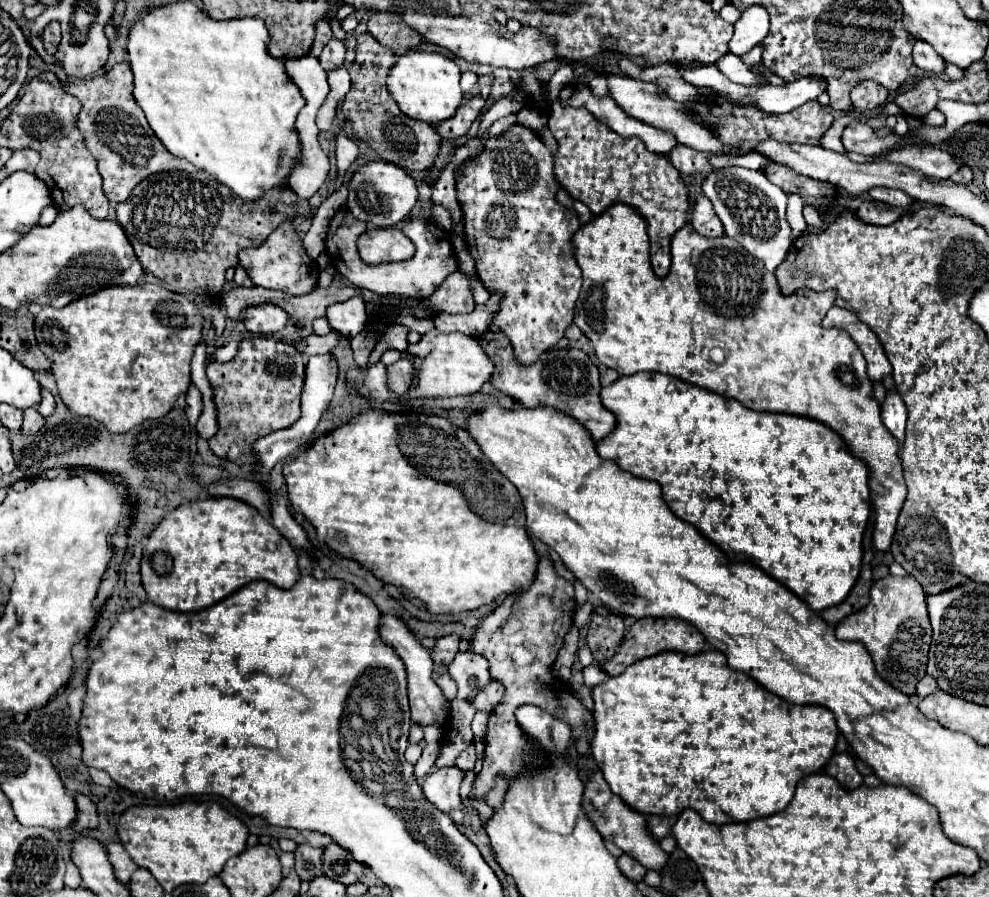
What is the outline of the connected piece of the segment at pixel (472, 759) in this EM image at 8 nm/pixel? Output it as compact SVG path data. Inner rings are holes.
M471 745L469 749L463 751L463 755L459 755L459 759L457 759L455 765L457 765L463 773L467 773L467 771L473 771L475 763L477 763L477 755L475 755L475 747Z

